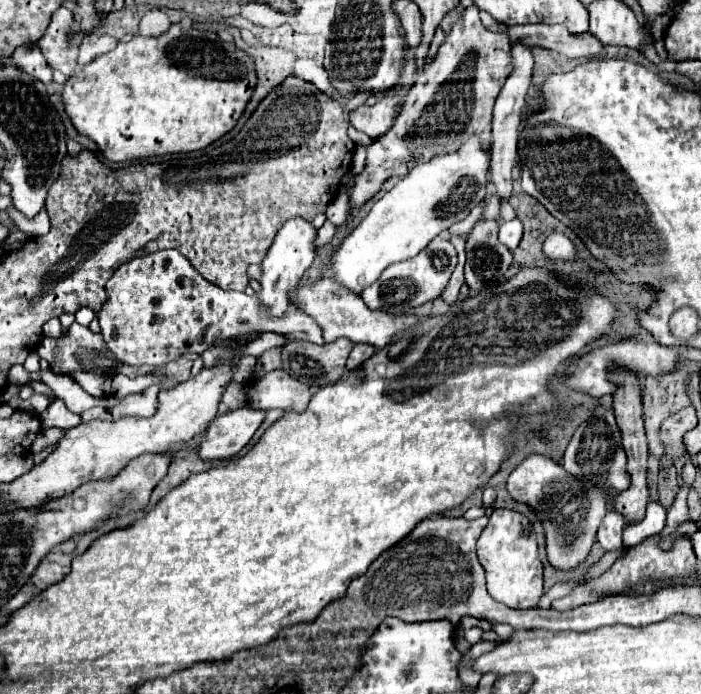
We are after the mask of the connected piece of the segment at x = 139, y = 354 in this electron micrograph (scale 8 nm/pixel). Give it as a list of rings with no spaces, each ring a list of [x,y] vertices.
[[[158,250],[124,262],[106,282],[106,302],[98,312],[108,350],[128,366],[164,366],[180,354],[202,354],[212,340],[230,340],[246,330],[276,332],[288,338],[324,344],[322,328],[304,312],[290,308],[286,316],[270,320],[266,308],[258,308],[256,296],[226,292],[204,280],[178,250]]]

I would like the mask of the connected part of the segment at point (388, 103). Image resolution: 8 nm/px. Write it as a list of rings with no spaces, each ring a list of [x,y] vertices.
[[[386,94],[378,104],[374,104],[372,108],[368,106],[360,106],[356,112],[352,112],[350,124],[358,130],[364,132],[366,136],[370,136],[372,140],[384,136],[396,122],[400,110],[404,104],[404,96],[392,96]]]

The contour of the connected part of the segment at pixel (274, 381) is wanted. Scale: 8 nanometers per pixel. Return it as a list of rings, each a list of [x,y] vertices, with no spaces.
[[[274,370],[266,374],[260,382],[248,384],[248,396],[246,402],[256,408],[256,410],[292,410],[292,412],[302,412],[312,394],[310,388],[298,380],[294,380],[288,372],[284,370]]]

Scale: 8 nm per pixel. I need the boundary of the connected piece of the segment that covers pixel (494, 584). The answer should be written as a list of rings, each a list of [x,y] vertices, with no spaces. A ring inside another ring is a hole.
[[[494,510],[492,516],[490,516],[488,526],[484,528],[484,532],[478,538],[476,554],[478,554],[478,560],[484,568],[484,572],[486,572],[488,592],[494,600],[506,604],[508,608],[522,608],[522,610],[534,608],[538,604],[540,596],[544,594],[544,590],[542,590],[542,564],[538,560],[538,546],[536,546],[534,536],[532,536],[532,526],[526,524],[526,518],[520,512]]]

